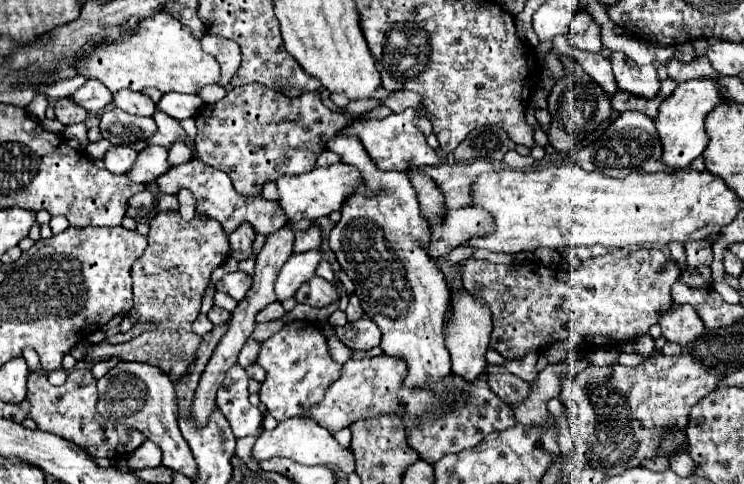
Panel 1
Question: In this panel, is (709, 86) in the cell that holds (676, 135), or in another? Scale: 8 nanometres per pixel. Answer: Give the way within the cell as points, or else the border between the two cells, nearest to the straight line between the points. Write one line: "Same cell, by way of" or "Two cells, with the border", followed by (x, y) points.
Same cell, by way of (692, 103)

